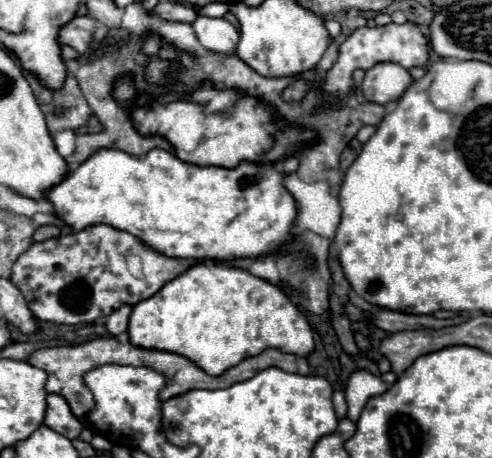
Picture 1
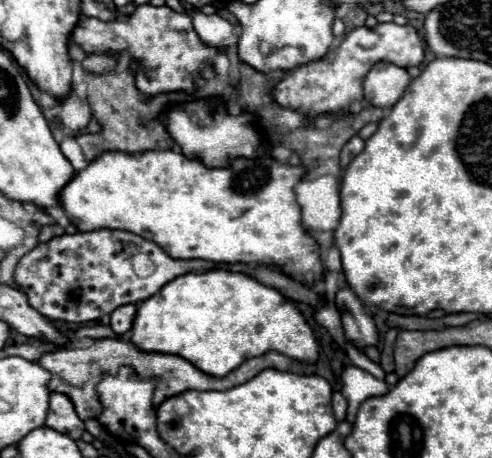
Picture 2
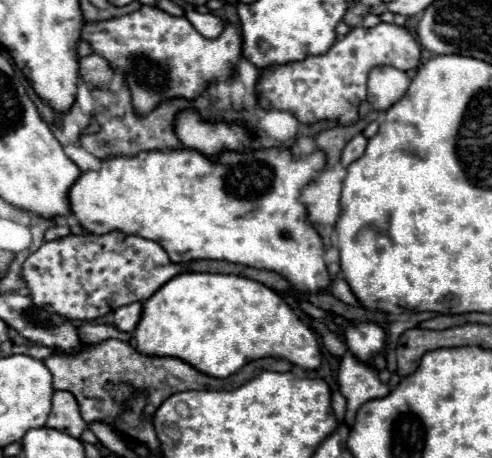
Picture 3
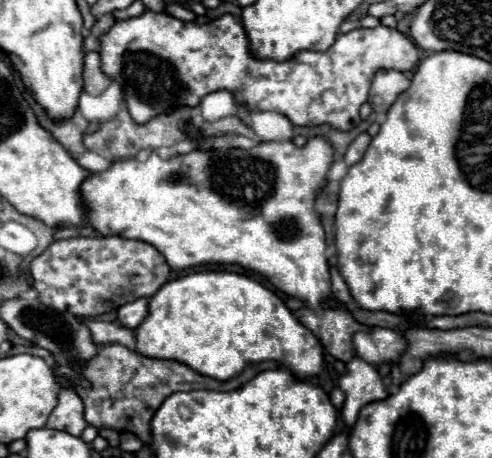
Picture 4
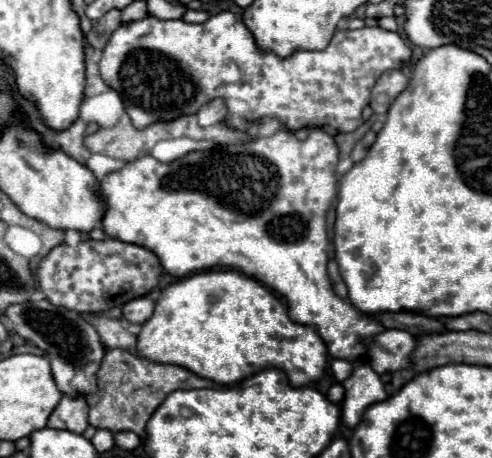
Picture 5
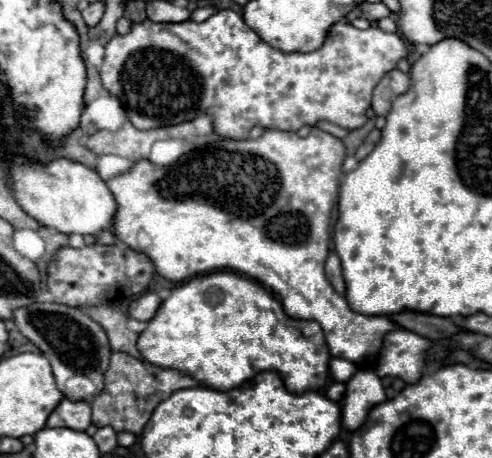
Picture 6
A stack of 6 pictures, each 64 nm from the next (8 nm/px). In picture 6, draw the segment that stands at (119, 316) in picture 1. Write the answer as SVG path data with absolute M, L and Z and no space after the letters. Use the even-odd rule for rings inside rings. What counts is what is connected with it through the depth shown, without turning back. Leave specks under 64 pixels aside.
M146 292L142 294L140 298L136 298L134 302L130 302L128 306L128 316L134 318L134 320L142 320L142 322L148 322L156 310L160 306L160 298L154 294L154 292Z

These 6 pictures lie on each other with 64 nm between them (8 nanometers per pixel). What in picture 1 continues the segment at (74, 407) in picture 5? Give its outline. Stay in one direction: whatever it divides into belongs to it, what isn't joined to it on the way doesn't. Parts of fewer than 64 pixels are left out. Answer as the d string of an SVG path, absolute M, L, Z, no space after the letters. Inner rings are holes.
M48 394L46 398L48 402L48 408L46 408L46 418L44 418L44 424L52 430L56 430L58 434L74 440L78 438L80 430L82 430L82 424L76 420L76 416L70 412L66 400L62 396L56 396L56 394Z

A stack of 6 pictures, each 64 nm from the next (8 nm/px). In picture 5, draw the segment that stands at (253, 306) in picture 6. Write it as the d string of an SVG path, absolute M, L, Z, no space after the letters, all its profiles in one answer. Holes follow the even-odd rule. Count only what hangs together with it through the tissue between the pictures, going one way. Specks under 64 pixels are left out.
M236 270L196 272L168 284L156 298L152 318L142 324L138 352L152 362L180 364L182 368L220 384L234 384L256 374L264 366L272 366L288 372L292 384L304 386L320 380L326 366L326 348L320 336L316 336L316 330L290 320L284 304L264 284Z

